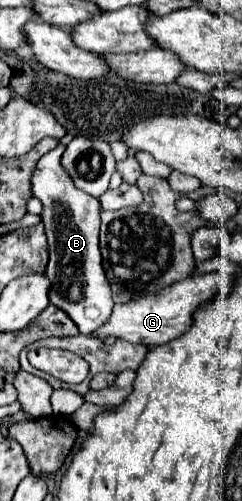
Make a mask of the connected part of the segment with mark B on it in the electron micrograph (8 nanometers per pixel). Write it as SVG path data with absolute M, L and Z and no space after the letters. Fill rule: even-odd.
M57 145L49 153L45 153L33 175L31 175L31 191L43 203L43 225L45 235L49 239L49 265L45 275L51 281L49 301L63 309L79 327L83 335L91 335L97 325L107 321L113 309L109 281L101 267L99 253L99 201L81 189L75 189L69 173L61 165L61 155L65 147ZM73 289L81 291L79 299L71 299Z

